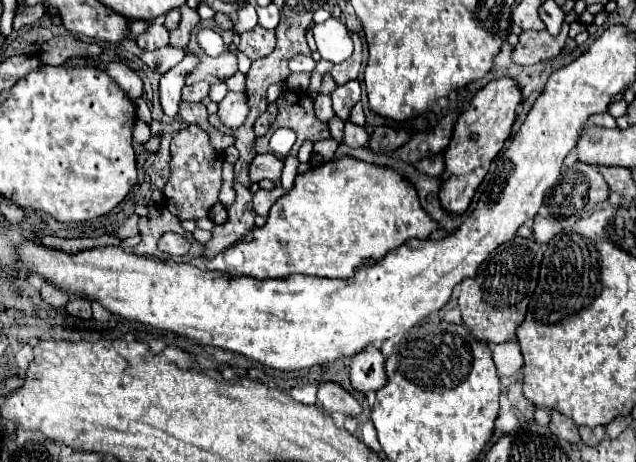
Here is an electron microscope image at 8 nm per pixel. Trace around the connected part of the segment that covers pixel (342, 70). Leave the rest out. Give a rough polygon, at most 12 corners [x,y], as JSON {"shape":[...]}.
{"shape":[[352,34],[354,54],[332,68],[338,84],[358,78],[362,64],[362,42]]}

